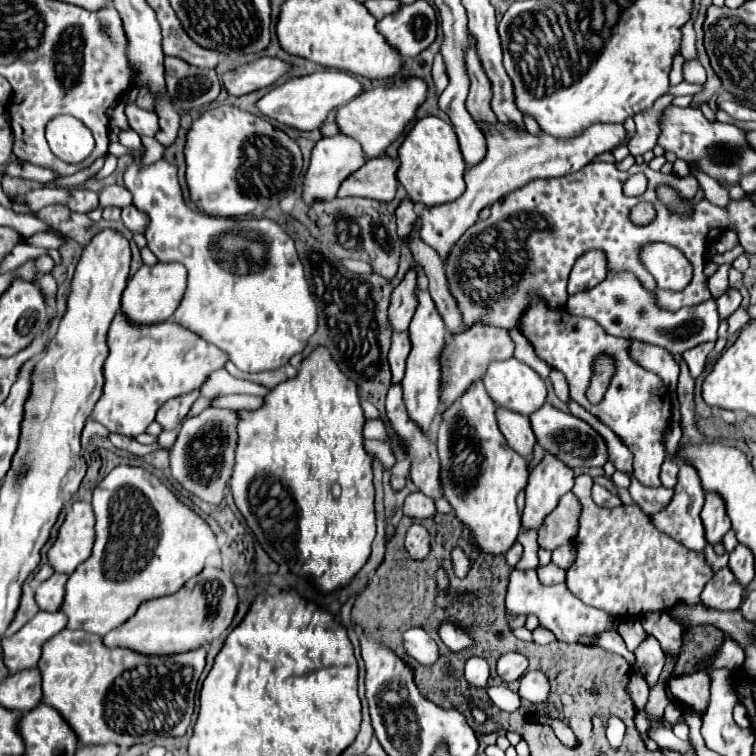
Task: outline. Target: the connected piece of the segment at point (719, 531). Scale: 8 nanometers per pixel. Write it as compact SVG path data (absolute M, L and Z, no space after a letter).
M706 493L702 523L704 523L706 539L710 545L722 541L726 531L732 527L730 519L726 517L726 505L722 505L722 497L718 497L718 493Z

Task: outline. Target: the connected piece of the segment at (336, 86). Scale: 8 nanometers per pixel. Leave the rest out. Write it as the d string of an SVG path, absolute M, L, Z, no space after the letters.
M320 71L320 73L306 75L306 77L290 79L282 85L274 87L270 93L266 93L262 99L258 99L256 107L264 117L274 119L282 125L294 127L298 131L312 131L312 129L318 129L326 121L326 117L332 109L346 105L360 91L362 91L362 85L354 77L350 77L348 73L344 73L344 71Z

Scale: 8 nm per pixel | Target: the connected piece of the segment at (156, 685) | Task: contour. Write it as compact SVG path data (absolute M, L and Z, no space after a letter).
M64 629L42 647L42 657L38 661L38 669L42 675L42 701L54 707L66 719L80 745L114 743L122 749L128 749L136 743L148 743L158 737L184 735L192 721L196 683L202 675L204 659L206 649L170 657L146 657L128 649L108 649L96 635Z

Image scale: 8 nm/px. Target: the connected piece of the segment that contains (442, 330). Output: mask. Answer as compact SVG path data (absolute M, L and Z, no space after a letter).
M420 291L418 293L418 307L416 307L416 313L410 321L412 351L410 351L408 361L406 361L406 375L402 379L402 389L404 389L404 403L406 403L410 417L414 417L414 421L426 433L430 431L430 425L434 421L436 407L438 407L440 377L442 377L440 357L442 357L442 349L446 347L446 337L448 337L448 329L446 329L442 317L438 315L438 311L434 307L434 301L430 299L428 291Z

